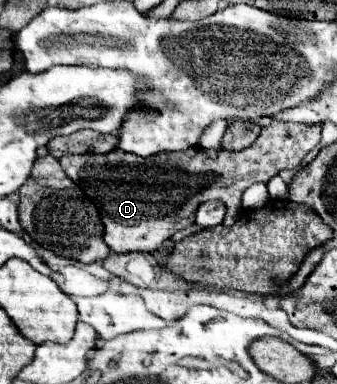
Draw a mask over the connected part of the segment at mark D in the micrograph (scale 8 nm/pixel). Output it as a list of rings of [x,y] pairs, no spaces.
[[[273,120],[263,128],[253,146],[241,151],[189,148],[141,158],[115,148],[107,154],[69,154],[59,162],[65,174],[79,184],[101,212],[105,242],[117,252],[155,252],[175,232],[195,222],[195,210],[207,200],[219,200],[227,208],[225,226],[233,226],[241,212],[241,196],[255,182],[269,182],[285,168],[297,168],[321,140],[321,126],[289,124]]]

